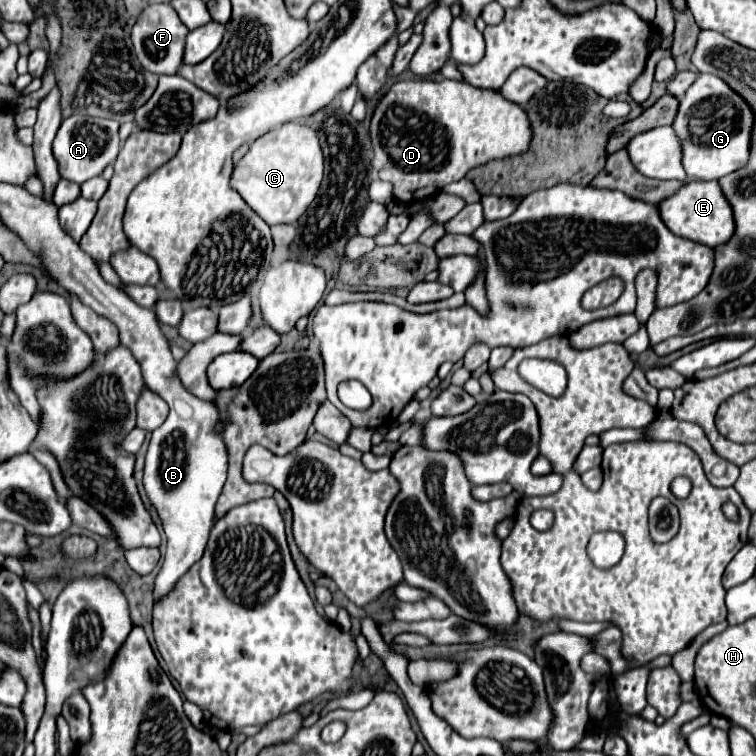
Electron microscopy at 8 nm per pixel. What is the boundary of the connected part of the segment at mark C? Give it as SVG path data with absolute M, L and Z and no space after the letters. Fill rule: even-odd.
M284 124L280 128L270 130L270 134L258 138L256 142L250 144L248 154L234 166L232 172L232 188L238 190L238 194L246 200L246 204L268 224L296 224L298 218L308 210L310 202L316 198L320 182L324 174L324 154L320 148L320 140L316 132L308 126L300 124Z

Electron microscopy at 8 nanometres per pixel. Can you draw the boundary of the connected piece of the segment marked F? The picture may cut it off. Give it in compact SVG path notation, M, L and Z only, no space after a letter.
M150 4L138 16L132 28L132 42L140 64L154 74L176 74L182 66L182 52L186 44L188 28L180 22L176 10L170 4Z

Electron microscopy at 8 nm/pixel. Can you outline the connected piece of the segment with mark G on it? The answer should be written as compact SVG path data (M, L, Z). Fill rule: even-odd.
M700 74L698 80L694 80L694 84L680 98L680 110L672 126L682 140L682 162L690 180L720 180L722 176L746 166L750 160L754 112L738 92L734 92L714 74ZM690 122L698 122L694 132Z

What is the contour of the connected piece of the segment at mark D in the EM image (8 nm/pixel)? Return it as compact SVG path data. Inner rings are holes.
M404 80L396 82L374 110L370 122L370 138L374 144L372 166L378 170L380 180L394 184L396 200L410 204L434 196L450 182L462 180L474 166L524 154L532 136L526 110L502 98L500 90L478 90L468 82L456 80Z

